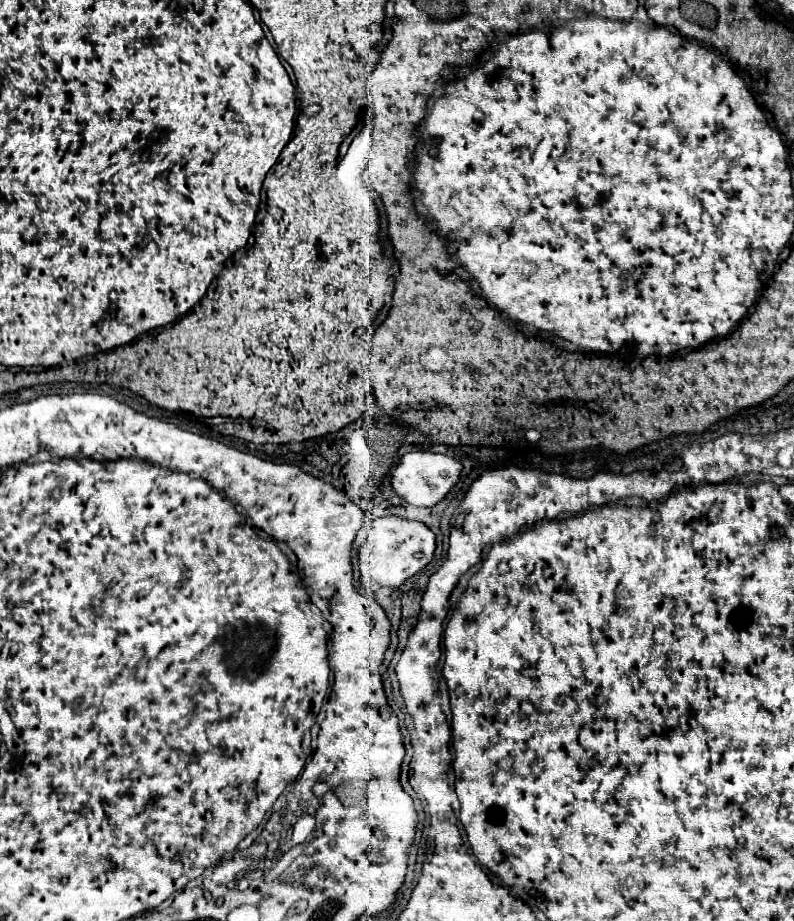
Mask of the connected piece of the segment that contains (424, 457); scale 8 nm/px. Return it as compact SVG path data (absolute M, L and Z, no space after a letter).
M416 450L416 452L402 456L400 464L392 472L392 488L408 504L432 508L452 490L452 486L460 478L460 472L462 472L462 464L458 460L444 456L444 454L432 454L432 452Z

